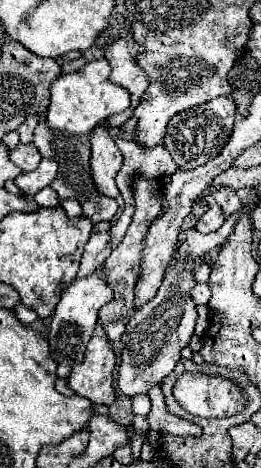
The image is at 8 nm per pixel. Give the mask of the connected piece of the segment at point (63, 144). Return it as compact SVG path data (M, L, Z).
M40 117L40 123L34 133L34 145L42 153L42 157L52 157L58 161L60 171L56 179L52 181L52 189L58 193L60 199L76 199L80 203L88 201L90 197L100 197L100 191L94 185L92 179L92 167L90 167L90 143L86 135L70 135L66 131L58 131L46 127L44 117Z

